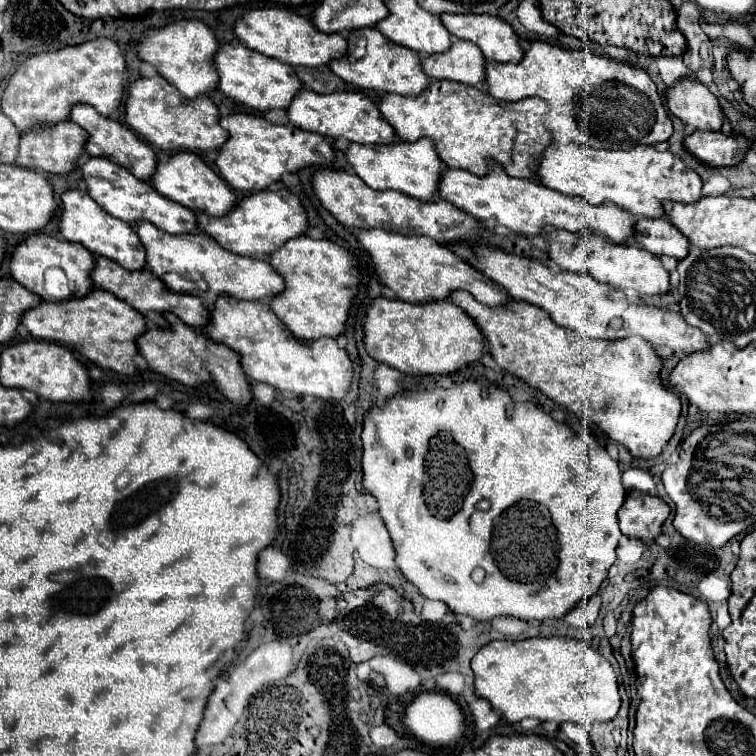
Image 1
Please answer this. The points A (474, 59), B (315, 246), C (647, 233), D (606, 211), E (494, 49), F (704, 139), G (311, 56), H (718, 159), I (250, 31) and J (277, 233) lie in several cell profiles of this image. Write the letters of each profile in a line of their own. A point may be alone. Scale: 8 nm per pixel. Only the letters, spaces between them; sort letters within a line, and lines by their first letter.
A
B
C
D
E
F H
G I
J

